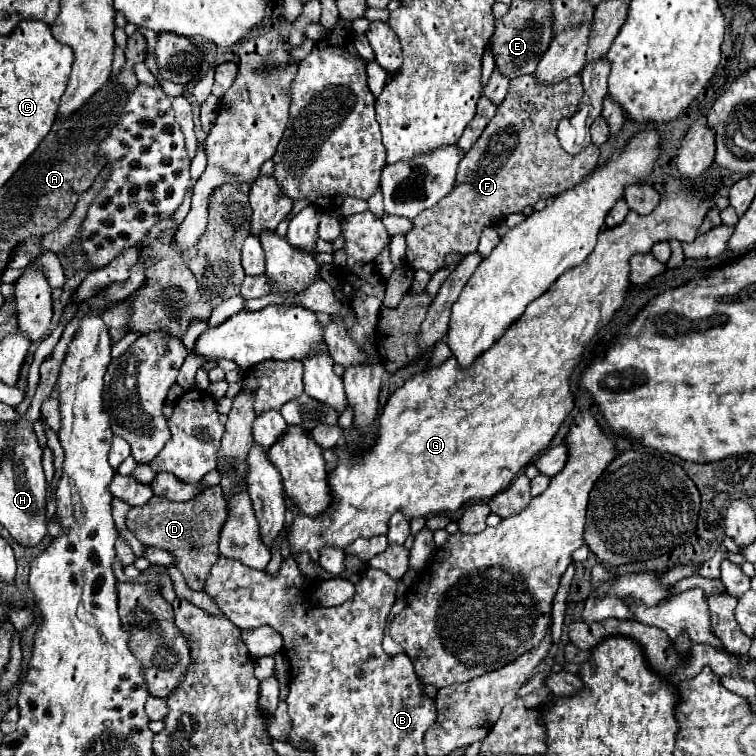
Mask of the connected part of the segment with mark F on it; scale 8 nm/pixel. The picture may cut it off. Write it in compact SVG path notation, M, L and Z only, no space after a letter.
M535 74L531 76L517 76L509 82L509 92L505 100L499 104L497 114L491 118L479 140L473 148L463 156L457 168L457 180L451 194L447 194L435 208L421 212L413 220L413 230L405 236L407 240L407 266L413 270L427 270L435 272L443 268L443 258L451 252L459 252L467 256L469 252L477 250L481 230L491 226L513 212L521 212L525 206L533 206L539 198L551 198L561 190L575 186L583 180L599 160L599 146L593 142L583 148L579 154L567 154L557 140L557 124L561 118L571 118L571 112L579 106L583 98L583 82L579 74L573 74L557 84L541 84Z

